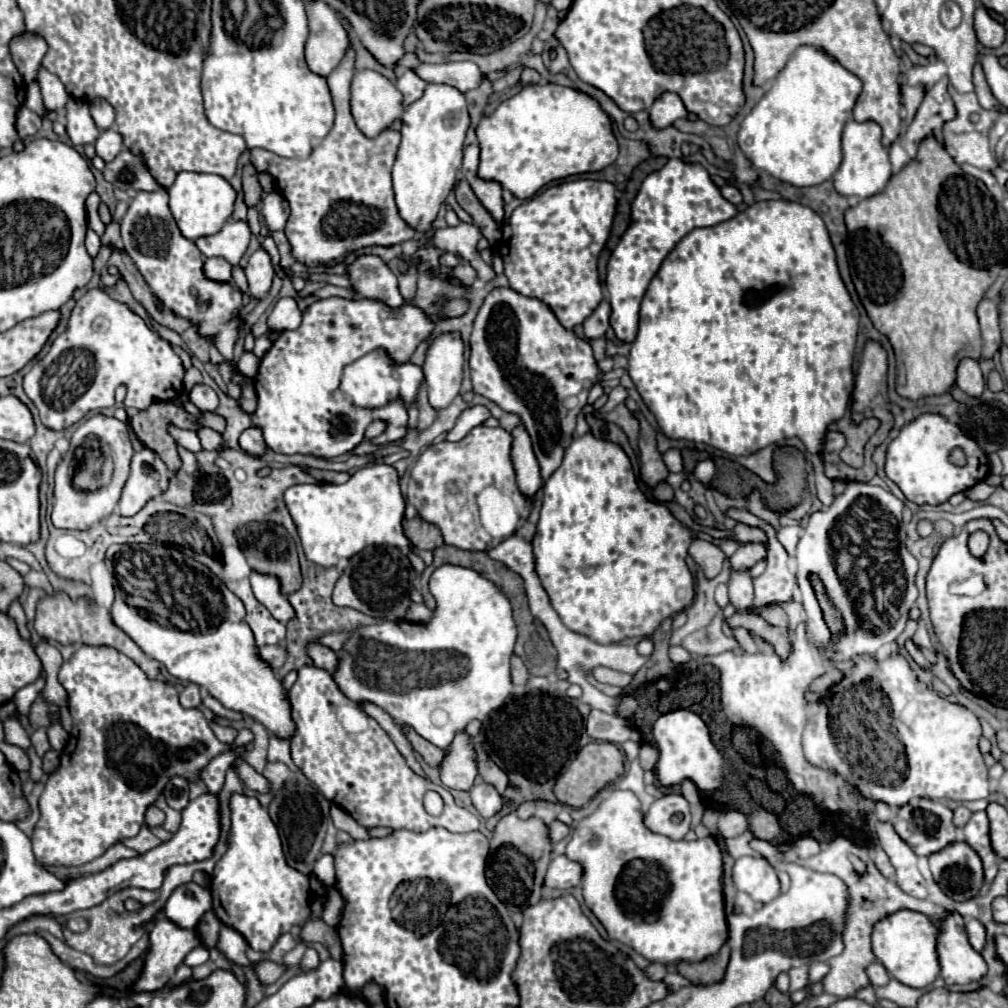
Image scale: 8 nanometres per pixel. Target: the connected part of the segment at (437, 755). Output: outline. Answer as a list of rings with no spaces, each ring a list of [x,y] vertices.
[[[404,727],[404,735],[410,739],[412,747],[424,757],[424,761],[426,761],[430,767],[440,767],[442,759],[446,757],[446,749],[440,749],[440,747],[432,745],[432,743],[426,741],[424,737],[420,737],[412,727]]]

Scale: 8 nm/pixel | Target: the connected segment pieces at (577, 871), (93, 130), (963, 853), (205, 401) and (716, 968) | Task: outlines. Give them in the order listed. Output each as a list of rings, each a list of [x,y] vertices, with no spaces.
[[[558,855],[552,859],[546,873],[546,887],[552,889],[572,889],[582,881],[582,865],[568,859],[566,855]]]
[[[70,99],[66,105],[66,131],[74,145],[86,145],[94,143],[100,135],[100,129],[94,125],[94,119],[90,117],[86,101]]]
[[[954,841],[938,853],[928,855],[928,865],[934,881],[946,893],[946,897],[954,901],[972,899],[984,883],[982,861],[964,841]]]
[[[194,385],[192,387],[192,391],[188,393],[188,399],[202,411],[202,413],[206,413],[206,411],[214,411],[216,407],[218,407],[218,395],[208,387],[208,385]]]
[[[724,945],[714,957],[702,963],[678,963],[676,969],[682,977],[686,977],[692,985],[712,985],[724,979],[726,967],[730,959],[730,947]]]

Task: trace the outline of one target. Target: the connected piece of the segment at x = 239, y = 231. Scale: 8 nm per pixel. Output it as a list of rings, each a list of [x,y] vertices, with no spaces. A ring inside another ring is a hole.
[[[230,219],[220,233],[198,237],[196,245],[206,257],[224,257],[230,265],[238,265],[240,257],[246,253],[250,243],[250,227],[248,221]]]

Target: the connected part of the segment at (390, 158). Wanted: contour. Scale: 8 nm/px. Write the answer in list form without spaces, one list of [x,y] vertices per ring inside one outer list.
[[[354,49],[346,53],[342,63],[328,75],[330,93],[334,97],[336,107],[336,123],[334,129],[326,135],[326,141],[314,149],[308,159],[284,159],[266,149],[252,151],[252,165],[258,171],[266,171],[276,179],[280,193],[290,203],[290,217],[284,227],[284,233],[292,245],[292,255],[296,261],[314,267],[314,265],[332,265],[336,261],[344,261],[344,257],[356,249],[370,245],[396,245],[408,241],[416,235],[416,231],[400,217],[398,207],[394,203],[390,165],[394,163],[400,133],[392,129],[384,129],[378,137],[366,137],[354,123],[350,113],[350,81],[354,75]]]

